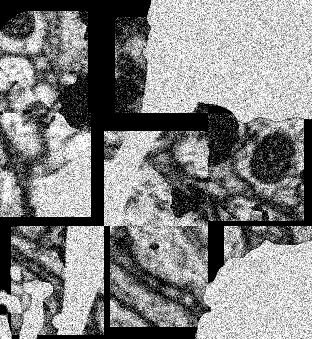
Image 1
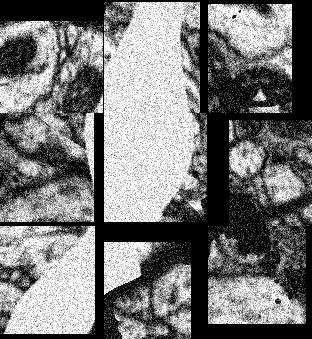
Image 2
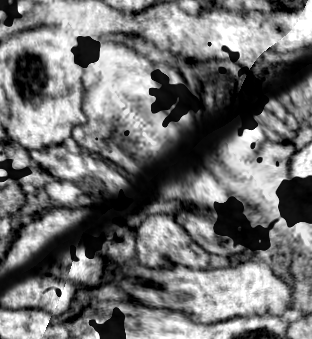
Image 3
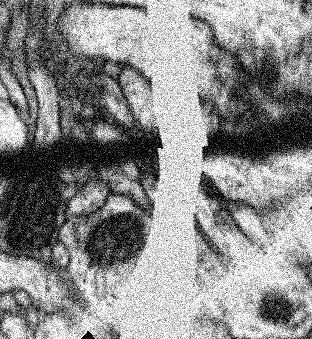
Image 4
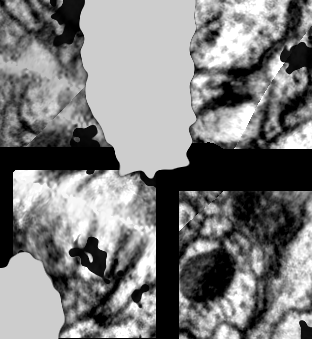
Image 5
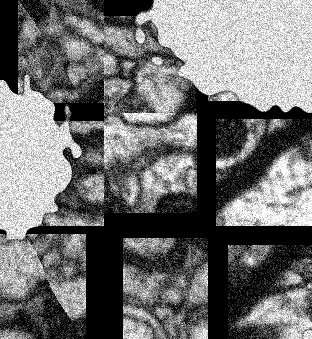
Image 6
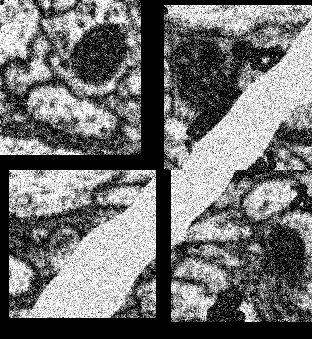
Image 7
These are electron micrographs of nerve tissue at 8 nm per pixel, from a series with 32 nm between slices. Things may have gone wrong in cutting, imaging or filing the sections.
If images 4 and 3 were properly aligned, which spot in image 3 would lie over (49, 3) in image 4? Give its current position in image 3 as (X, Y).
(306, 308)

